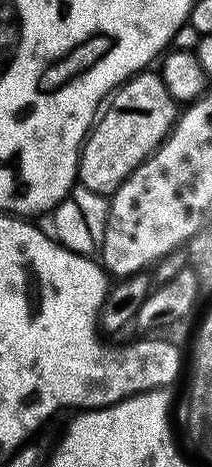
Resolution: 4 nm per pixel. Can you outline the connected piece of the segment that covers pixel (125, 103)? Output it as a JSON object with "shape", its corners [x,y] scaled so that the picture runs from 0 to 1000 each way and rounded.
{"shape":[[[684,150],[627,163],[618,171],[585,173],[528,199],[486,233],[481,248],[458,251],[434,266],[396,302],[396,313],[377,321],[373,392],[406,407],[443,407],[462,415],[524,422],[528,413],[561,407],[566,392],[774,306],[774,298],[811,281],[811,268],[830,263],[835,255],[835,216],[811,212],[769,171],[731,152]]]}

